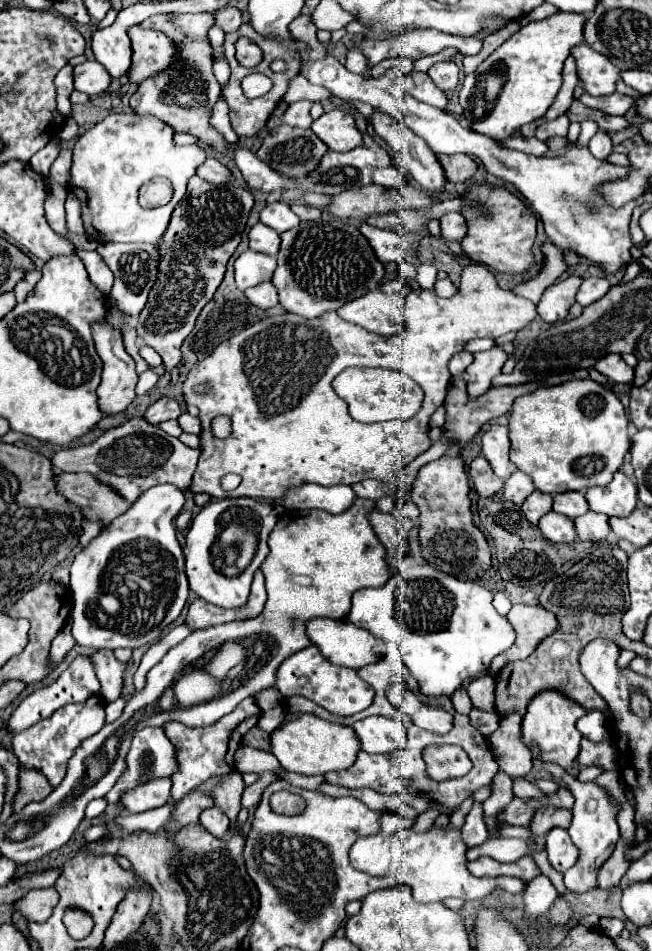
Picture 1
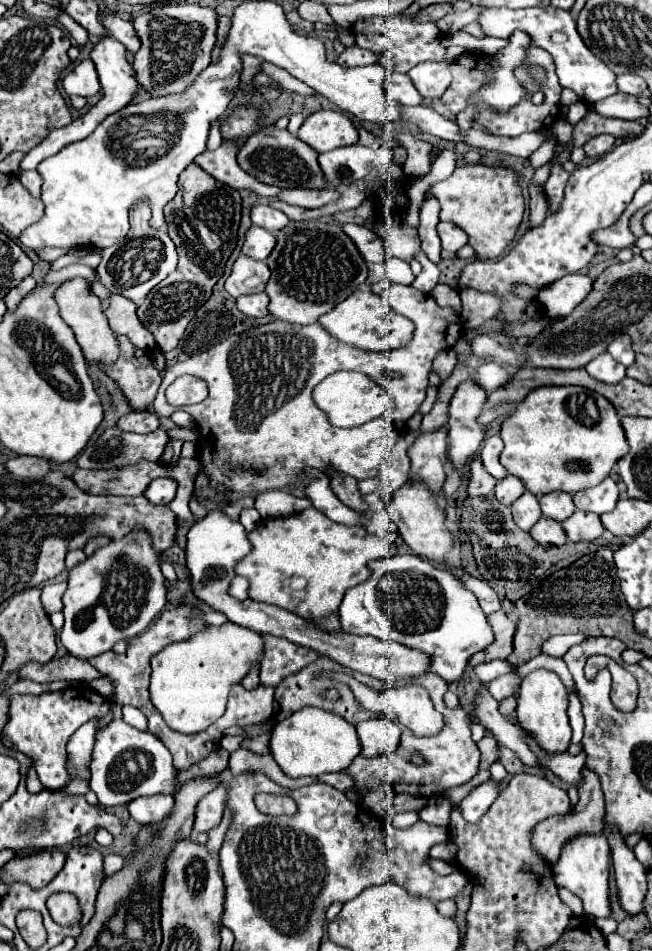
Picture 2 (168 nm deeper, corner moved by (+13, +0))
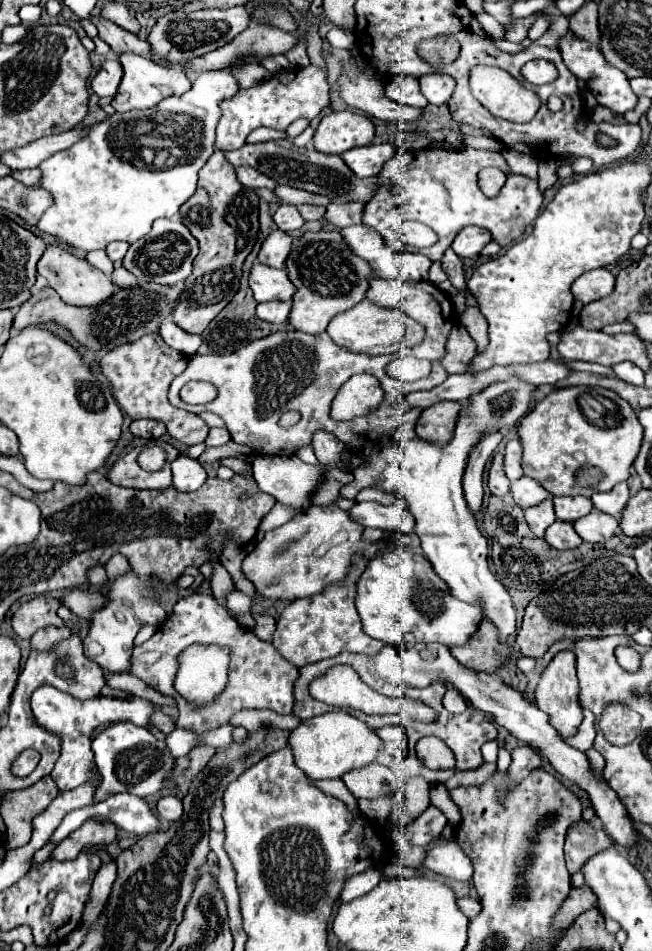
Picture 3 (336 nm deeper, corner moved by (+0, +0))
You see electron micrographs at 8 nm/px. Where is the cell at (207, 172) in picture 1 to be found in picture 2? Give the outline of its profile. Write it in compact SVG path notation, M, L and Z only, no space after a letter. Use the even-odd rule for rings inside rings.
M225 141L217 151L205 151L195 159L209 175L219 179L221 183L233 187L233 189L249 189L261 197L275 197L279 193L279 187L271 187L265 183L259 183L255 177L247 175L239 165L237 165L237 151L239 143L237 141Z

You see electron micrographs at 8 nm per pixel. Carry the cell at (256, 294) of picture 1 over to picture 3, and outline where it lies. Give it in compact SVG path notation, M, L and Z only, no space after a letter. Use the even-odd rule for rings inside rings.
M268 301L256 307L256 315L268 323L284 323L288 319L292 301Z

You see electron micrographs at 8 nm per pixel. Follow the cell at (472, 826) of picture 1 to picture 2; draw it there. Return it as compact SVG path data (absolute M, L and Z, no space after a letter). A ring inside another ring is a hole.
M489 779L485 781L483 785L475 787L461 803L459 807L463 809L463 817L469 821L469 823L477 823L487 811L489 807L493 805L493 801L499 797L501 793L501 781L495 781L495 779Z

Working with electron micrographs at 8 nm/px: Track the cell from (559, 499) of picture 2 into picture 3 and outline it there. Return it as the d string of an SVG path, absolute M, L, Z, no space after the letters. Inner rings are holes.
M554 497L554 511L560 521L578 521L580 517L588 515L592 511L592 501L588 497Z

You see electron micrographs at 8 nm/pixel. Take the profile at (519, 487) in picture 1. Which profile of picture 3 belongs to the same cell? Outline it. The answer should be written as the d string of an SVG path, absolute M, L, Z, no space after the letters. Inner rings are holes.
M520 477L512 483L512 497L522 509L526 509L542 503L546 497L550 497L550 493L532 477Z

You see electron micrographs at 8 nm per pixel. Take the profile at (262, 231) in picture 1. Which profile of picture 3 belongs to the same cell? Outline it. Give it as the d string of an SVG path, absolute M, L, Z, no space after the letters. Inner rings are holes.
M276 229L262 243L260 253L258 253L258 261L268 265L268 267L282 269L288 253L290 253L290 247L292 247L292 237L288 233L284 233L284 231Z

